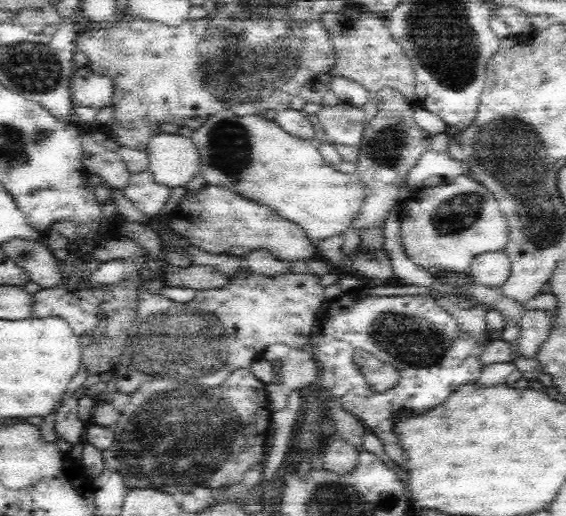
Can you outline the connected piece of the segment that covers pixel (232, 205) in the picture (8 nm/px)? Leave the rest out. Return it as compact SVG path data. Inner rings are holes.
M207 185L199 191L188 190L169 215L168 229L207 253L244 258L255 249L266 249L277 259L291 263L317 258L316 245L297 225L282 219L271 208L223 187Z

